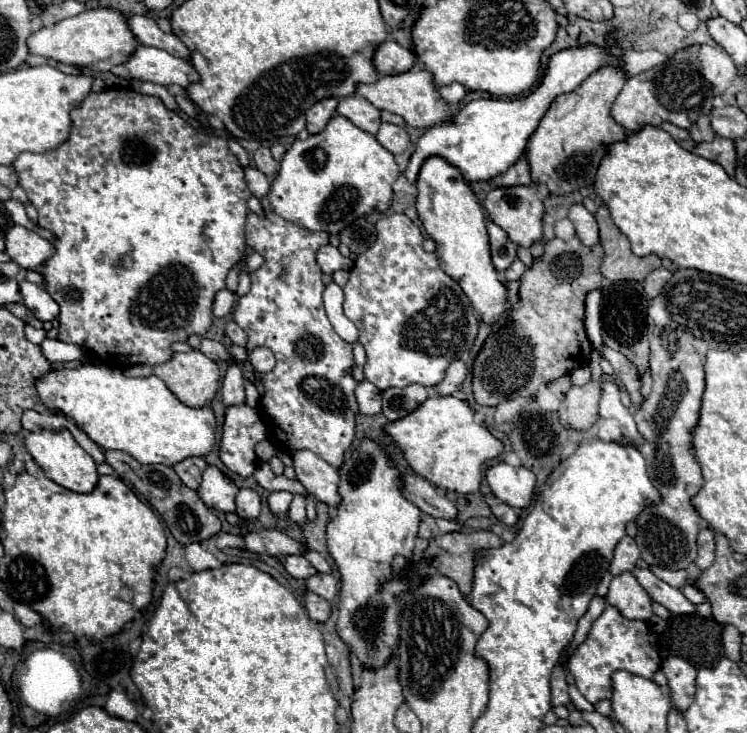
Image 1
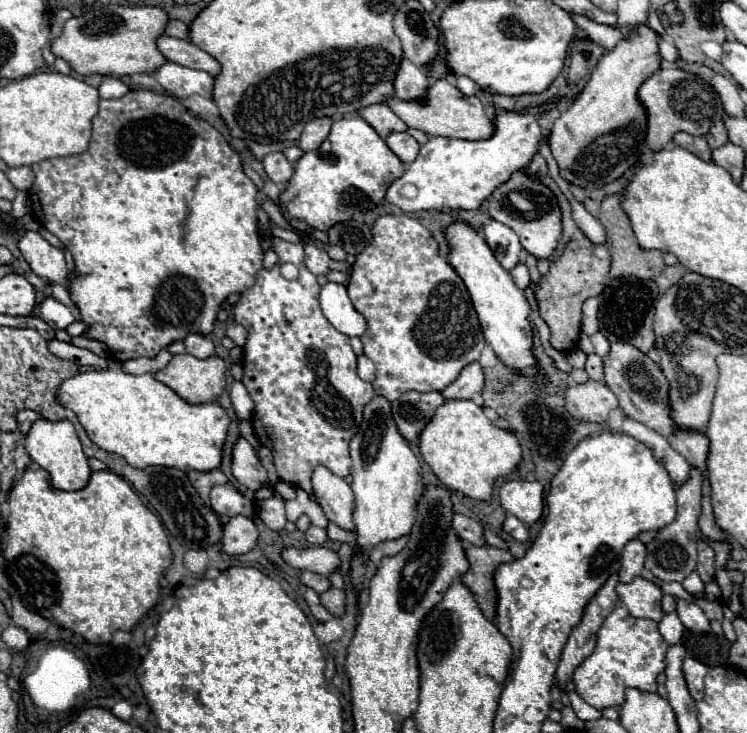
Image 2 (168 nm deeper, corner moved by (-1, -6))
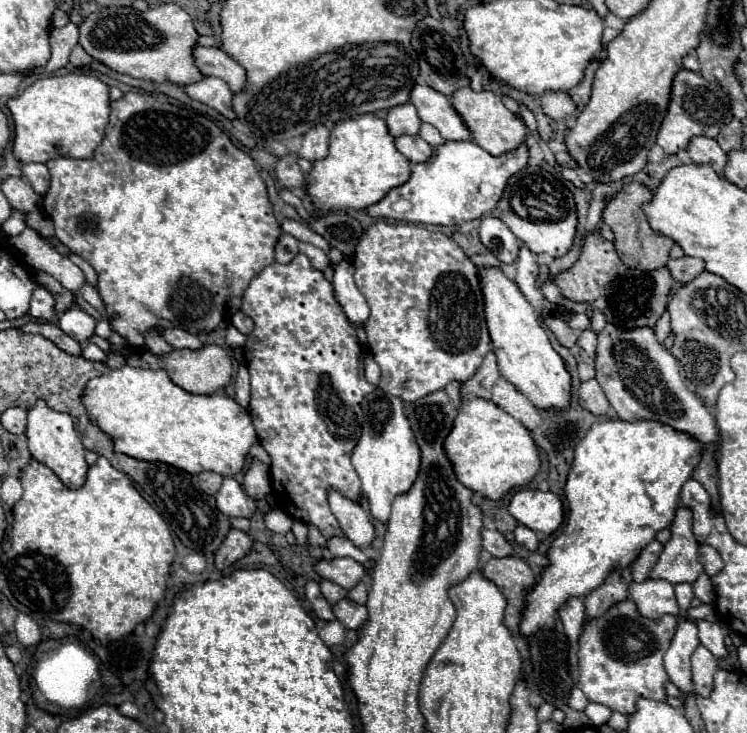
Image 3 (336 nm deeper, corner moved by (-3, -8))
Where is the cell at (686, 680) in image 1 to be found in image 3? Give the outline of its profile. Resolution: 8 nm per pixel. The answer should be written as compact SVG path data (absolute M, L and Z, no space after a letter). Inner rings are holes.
M698 647L692 653L692 681L694 681L694 693L700 697L708 697L712 691L712 677L718 669L716 657L706 649Z

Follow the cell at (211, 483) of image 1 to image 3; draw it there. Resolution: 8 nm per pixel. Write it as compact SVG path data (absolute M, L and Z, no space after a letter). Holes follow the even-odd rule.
M226 477L222 487L216 493L216 505L228 517L246 517L250 519L256 511L256 503L246 495L242 485L234 477Z

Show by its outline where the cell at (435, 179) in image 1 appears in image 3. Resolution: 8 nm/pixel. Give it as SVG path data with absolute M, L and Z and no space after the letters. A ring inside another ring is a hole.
M482 267L478 271L478 277L482 281L482 295L484 295L484 315L486 315L486 325L488 333L492 339L492 351L498 357L498 369L502 377L506 377L518 391L524 393L524 397L540 409L548 407L566 407L570 401L570 375L564 369L564 363L560 355L552 349L548 335L544 327L538 321L538 311L526 301L526 297L520 293L518 285L504 275L500 267Z

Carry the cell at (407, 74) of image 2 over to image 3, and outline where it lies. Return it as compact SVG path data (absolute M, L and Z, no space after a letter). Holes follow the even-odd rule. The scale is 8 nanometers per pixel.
M414 83L414 89L410 91L410 103L418 109L418 117L434 125L444 139L448 141L470 139L470 131L450 105L450 99L438 93L436 89L430 89L430 85Z

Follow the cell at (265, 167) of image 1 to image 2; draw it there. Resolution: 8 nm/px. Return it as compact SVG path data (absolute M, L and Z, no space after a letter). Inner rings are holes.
M270 153L264 157L262 163L266 169L266 175L274 183L288 183L290 177L294 175L294 165L282 153Z

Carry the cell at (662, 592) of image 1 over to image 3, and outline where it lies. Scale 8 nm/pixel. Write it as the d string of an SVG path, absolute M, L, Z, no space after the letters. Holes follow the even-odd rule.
M698 619L694 621L698 625L698 639L700 643L710 651L714 653L716 657L726 657L726 645L724 645L724 637L728 633L728 627L720 621L704 621L704 619Z

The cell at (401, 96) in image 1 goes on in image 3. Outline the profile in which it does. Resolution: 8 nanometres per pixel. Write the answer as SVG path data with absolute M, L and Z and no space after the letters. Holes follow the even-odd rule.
M462 87L458 89L458 93L454 93L454 97L450 97L450 103L454 105L456 113L462 117L464 125L470 131L470 139L480 145L484 151L492 153L492 155L502 155L506 151L516 149L520 143L526 141L526 125L522 119L516 119L502 103L500 97L496 97L490 91L472 91L470 87Z

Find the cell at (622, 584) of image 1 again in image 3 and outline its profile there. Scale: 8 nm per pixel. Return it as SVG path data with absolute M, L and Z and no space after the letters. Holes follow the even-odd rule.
M646 579L642 583L632 583L628 593L642 617L658 619L662 615L680 615L674 587L664 579Z

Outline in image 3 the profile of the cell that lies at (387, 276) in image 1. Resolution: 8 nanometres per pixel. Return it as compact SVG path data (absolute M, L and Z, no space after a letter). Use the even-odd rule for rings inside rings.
M378 221L372 227L366 229L366 233L362 235L360 243L356 245L354 251L354 281L356 287L360 289L360 293L366 297L368 307L370 307L370 319L366 323L366 333L368 333L368 347L376 359L376 363L382 369L382 381L380 381L380 389L386 389L386 393L402 397L402 401L410 403L416 401L424 395L430 395L438 389L444 389L448 383L458 381L464 383L466 379L470 379L478 365L482 363L482 359L486 357L486 353L490 353L490 337L488 337L488 329L486 329L486 321L484 321L484 311L482 311L482 291L480 291L480 281L478 281L478 267L464 255L464 251L446 235L436 233L436 231L428 231L422 225L412 225L412 223L404 223L404 225L390 225L386 221Z

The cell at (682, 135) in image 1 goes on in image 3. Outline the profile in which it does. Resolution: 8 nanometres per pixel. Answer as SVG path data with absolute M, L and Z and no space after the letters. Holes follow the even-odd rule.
M692 137L690 145L688 145L688 155L694 163L708 163L714 167L714 171L718 175L724 173L724 165L726 165L726 153L718 147L716 139L708 139L708 137Z

